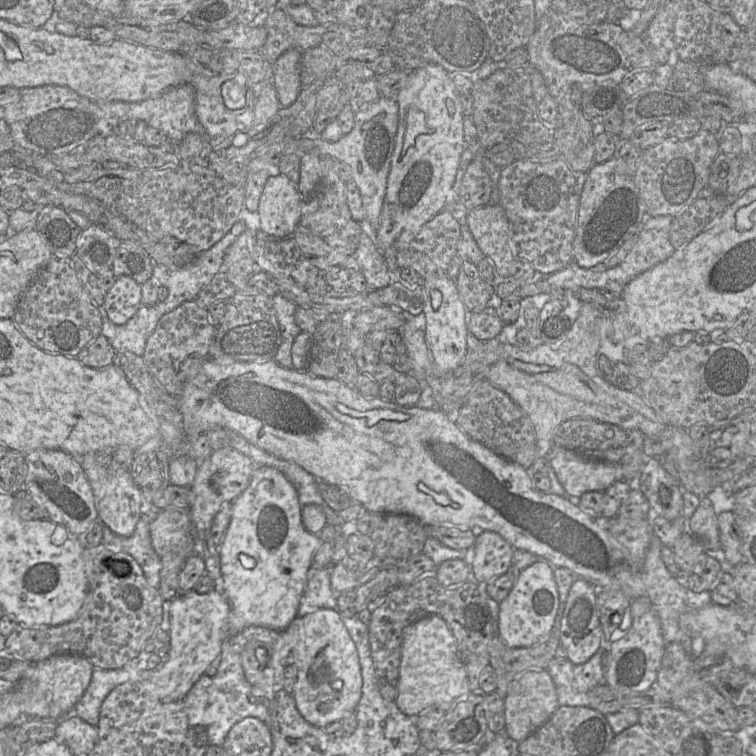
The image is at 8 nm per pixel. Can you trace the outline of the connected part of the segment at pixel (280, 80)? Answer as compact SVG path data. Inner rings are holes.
M289 49L273 64L273 85L281 107L292 105L301 89L300 61L303 51Z

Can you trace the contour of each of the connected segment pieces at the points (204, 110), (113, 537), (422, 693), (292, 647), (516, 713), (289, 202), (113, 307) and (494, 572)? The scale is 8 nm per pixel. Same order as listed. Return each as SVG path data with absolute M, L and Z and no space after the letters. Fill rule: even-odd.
M222 70L219 75L213 77L195 76L191 80L191 86L194 88L195 97L195 113L205 130L207 139L207 147L215 147L221 144L226 139L235 139L237 135L247 134L250 130L254 119L255 100L253 90L244 89L244 97L246 105L242 109L228 109L221 96L220 88L223 82L232 80L230 74L226 70Z
M142 496L141 517L134 533L123 537L114 533L108 526L103 525L102 543L113 552L125 552L131 555L141 566L148 583L160 589L161 560L155 552L150 537L150 522L161 511Z
M431 614L405 628L396 698L400 711L410 718L416 718L430 708L448 711L459 698L470 693L466 666L447 623L440 616Z
M320 608L315 611L307 613L304 617L299 617L299 615L292 621L292 623L282 631L273 630L270 628L262 627L262 626L249 626L245 628L241 633L237 634L233 637L228 637L227 639L231 638L231 642L239 642L239 645L241 646L241 649L243 650L245 646L250 641L259 641L263 643L262 646L265 650L269 652L270 660L268 666L278 665L280 661L283 662L283 659L287 659L287 665L292 665L296 668L297 671L297 681L295 684L293 697L295 699L296 707L299 710L300 714L304 717L304 719L309 722L310 724L319 727L323 729L328 724L335 722L335 721L342 721L342 719L350 716L351 714L355 713L355 709L361 699L362 695L362 673L361 673L361 666L359 662L359 656L357 652L357 648L355 646L355 643L353 642L351 636L349 635L349 632L347 628L344 625L343 619L342 619L342 613L338 611L338 609L332 609L332 608Z
M527 670L509 685L505 696L505 732L515 742L525 740L555 713L558 704L555 684L547 670Z
M277 167L269 171L257 213L260 229L269 236L293 236L301 218L302 197L296 185Z
M125 275L117 277L111 289L105 294L103 303L112 323L127 323L142 305L141 296L141 285L134 279Z
M480 531L474 548L472 574L479 584L505 574L513 565L514 548L496 532Z

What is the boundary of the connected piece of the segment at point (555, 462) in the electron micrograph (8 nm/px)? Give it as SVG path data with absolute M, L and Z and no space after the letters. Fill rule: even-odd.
M553 446L545 457L550 460L559 483L573 498L579 498L586 492L605 492L615 481L622 480L618 464L588 459L562 447Z

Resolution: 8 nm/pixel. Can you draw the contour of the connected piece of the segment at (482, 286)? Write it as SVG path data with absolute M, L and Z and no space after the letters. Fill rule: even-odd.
M462 262L455 284L461 300L470 313L483 311L495 295L495 284L484 281L478 267L471 262Z

